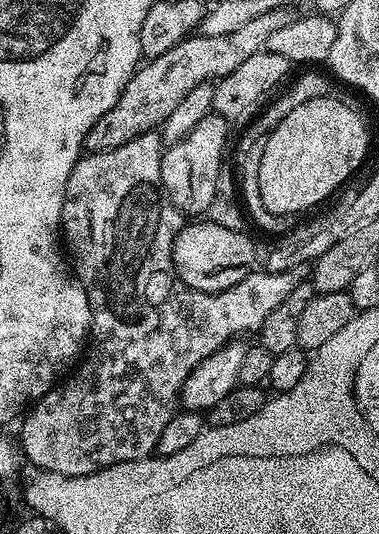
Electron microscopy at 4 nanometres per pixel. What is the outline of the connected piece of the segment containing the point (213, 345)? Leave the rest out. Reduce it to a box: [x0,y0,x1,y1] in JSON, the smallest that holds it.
[18,132,309,476]

